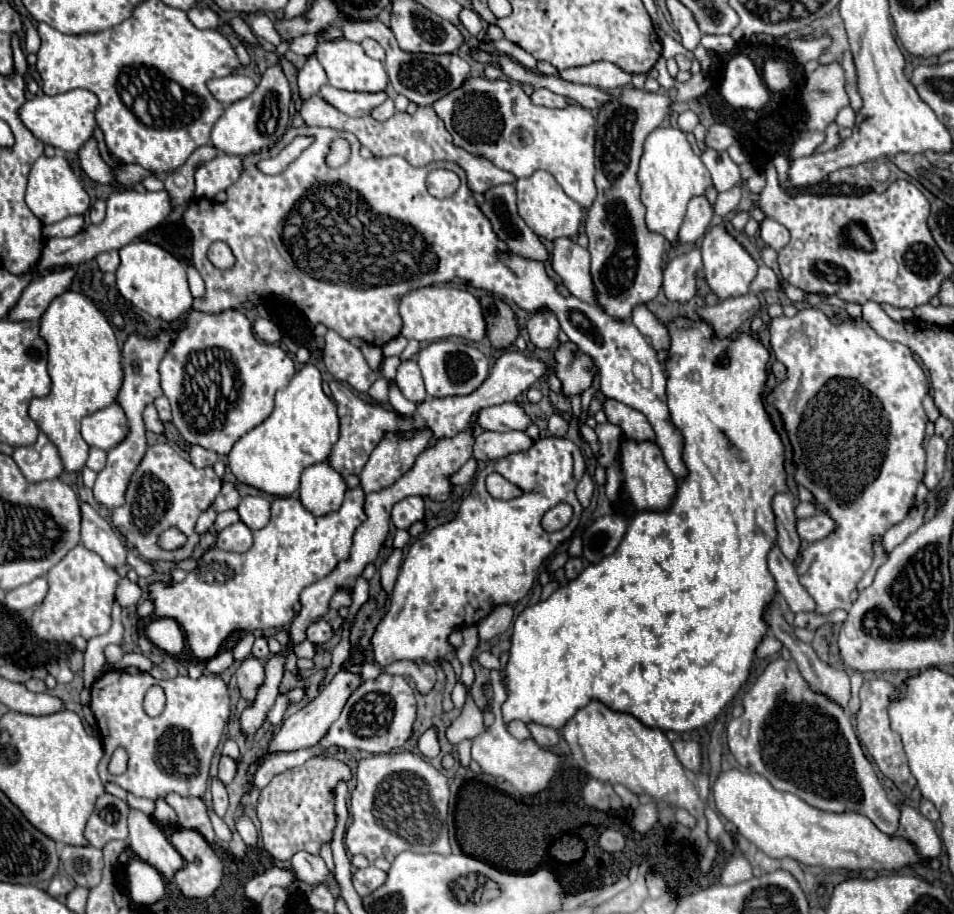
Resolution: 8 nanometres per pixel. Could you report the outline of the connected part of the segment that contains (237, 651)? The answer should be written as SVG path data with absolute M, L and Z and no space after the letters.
M247 633L247 635L245 635L245 637L235 645L235 649L233 649L233 659L235 659L235 663L241 663L243 659L247 659L247 657L251 655L253 641L255 641L253 633Z

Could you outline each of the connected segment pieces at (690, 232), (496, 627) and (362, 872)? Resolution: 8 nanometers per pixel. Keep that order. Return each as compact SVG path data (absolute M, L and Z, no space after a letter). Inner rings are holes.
M693 197L689 201L687 215L685 215L685 221L683 221L683 225L679 229L679 235L671 243L671 247L677 249L681 245L697 243L705 235L709 223L711 223L711 217L713 217L713 209L711 209L707 197Z
M501 605L495 607L489 615L485 615L479 623L479 641L489 641L493 637L499 637L513 621L513 607L511 605Z
M369 865L365 869L355 869L353 873L353 887L355 891L365 897L369 893L373 893L377 887L381 887L381 883L385 883L385 871Z

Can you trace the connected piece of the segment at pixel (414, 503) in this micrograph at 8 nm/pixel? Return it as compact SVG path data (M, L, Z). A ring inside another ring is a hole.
M405 497L399 503L395 503L391 511L391 521L397 529L409 529L413 523L423 519L423 513L425 507L421 497Z

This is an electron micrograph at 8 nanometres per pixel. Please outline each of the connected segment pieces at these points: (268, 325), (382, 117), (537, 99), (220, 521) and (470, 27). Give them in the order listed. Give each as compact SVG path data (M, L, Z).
M257 319L253 323L253 331L265 343L279 343L281 341L281 333L279 333L277 325L273 321L269 321L269 319Z
M385 99L379 107L375 107L375 109L371 111L371 117L377 119L377 121L387 121L393 113L395 113L395 105L393 105L393 101L391 101L391 99Z
M535 89L531 93L531 99L533 99L533 103L543 105L543 107L559 107L559 109L563 109L563 107L569 105L565 97L557 95L557 93L551 93L551 91L545 91L545 89Z
M231 509L231 511L223 511L223 513L217 515L217 521L215 521L215 525L211 527L211 531L213 531L213 533L219 533L221 529L225 529L225 527L237 523L237 521L239 521L239 513L237 513L235 509Z
M463 9L461 11L461 23L471 35L477 35L481 31L481 17L471 9Z

